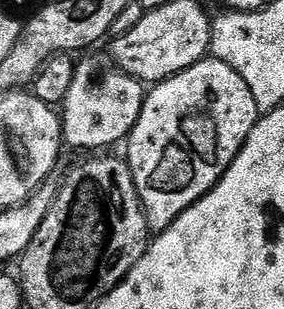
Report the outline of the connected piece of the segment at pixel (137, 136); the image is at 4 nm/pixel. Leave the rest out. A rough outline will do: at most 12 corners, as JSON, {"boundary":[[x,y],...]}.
{"boundary":[[211,56],[147,91],[126,161],[149,231],[214,189],[257,121]]}

